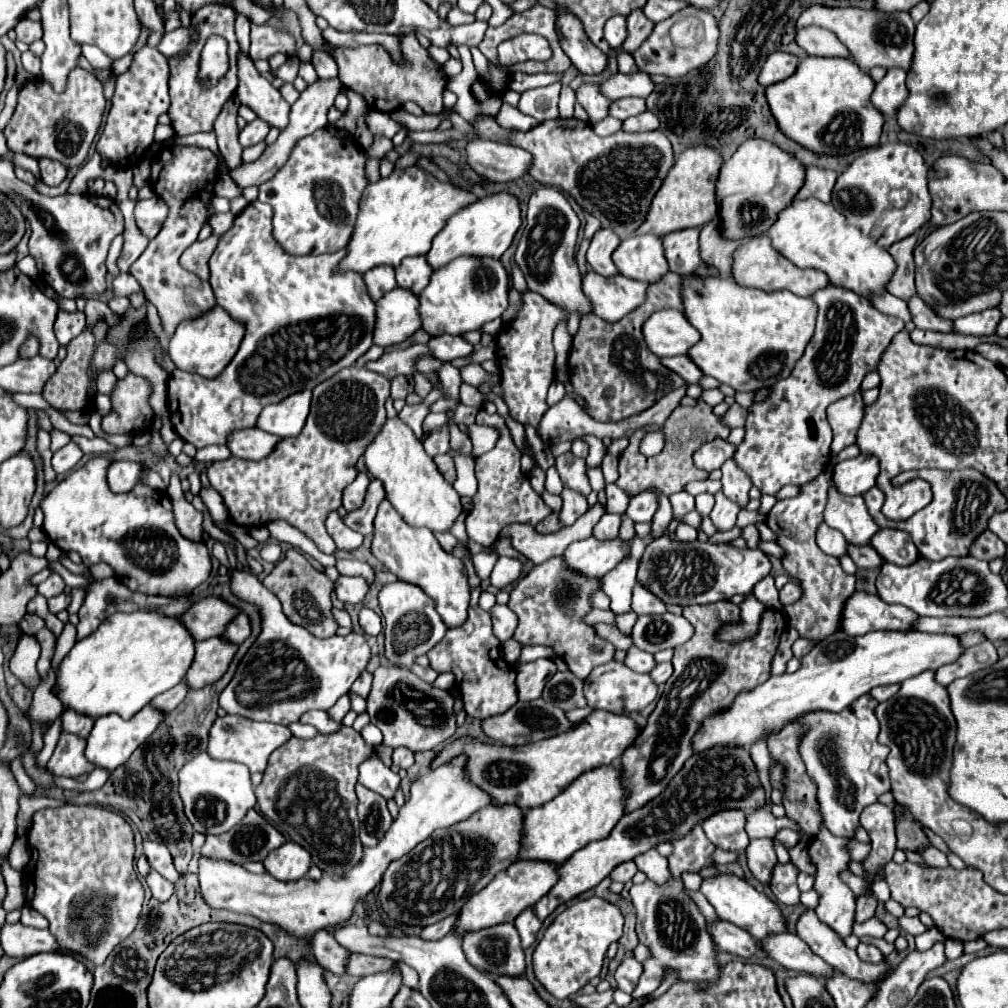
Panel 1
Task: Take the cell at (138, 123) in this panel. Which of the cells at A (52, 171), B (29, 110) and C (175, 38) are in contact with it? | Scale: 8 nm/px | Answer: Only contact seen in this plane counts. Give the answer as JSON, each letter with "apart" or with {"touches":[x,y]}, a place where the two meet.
{"A":"apart","B":{"touches":[104,116]},"C":{"touches":[161,53]}}

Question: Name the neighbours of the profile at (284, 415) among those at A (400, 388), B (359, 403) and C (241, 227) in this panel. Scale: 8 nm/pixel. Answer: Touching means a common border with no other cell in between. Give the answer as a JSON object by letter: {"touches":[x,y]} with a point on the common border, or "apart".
{"A":"apart","B":{"touches":[305,419]},"C":{"touches":[279,402]}}

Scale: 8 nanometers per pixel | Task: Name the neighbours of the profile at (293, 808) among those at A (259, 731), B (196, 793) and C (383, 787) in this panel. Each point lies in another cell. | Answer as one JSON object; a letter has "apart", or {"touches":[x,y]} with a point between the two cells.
{"A":{"touches":[273,751]},"B":{"touches":[255,797]},"C":{"touches":[362,762]}}

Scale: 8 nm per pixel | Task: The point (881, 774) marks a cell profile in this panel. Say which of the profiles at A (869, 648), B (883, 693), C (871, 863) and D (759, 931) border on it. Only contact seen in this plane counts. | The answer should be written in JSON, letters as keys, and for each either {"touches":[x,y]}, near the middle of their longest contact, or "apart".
{"A":{"touches":[830,710]},"B":{"touches":[873,697]},"C":{"touches":[863,810]},"D":"apart"}

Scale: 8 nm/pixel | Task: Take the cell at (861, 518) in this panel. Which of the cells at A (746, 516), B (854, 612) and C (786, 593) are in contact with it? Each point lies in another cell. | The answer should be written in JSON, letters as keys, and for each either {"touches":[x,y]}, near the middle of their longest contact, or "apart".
{"A":"apart","B":"apart","C":"apart"}

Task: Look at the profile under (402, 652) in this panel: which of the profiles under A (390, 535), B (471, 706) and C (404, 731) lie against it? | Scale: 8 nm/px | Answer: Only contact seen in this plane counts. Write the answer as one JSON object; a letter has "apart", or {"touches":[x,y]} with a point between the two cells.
{"A":{"touches":[429,596]},"B":{"touches":[438,642]},"C":{"touches":[399,666]}}

